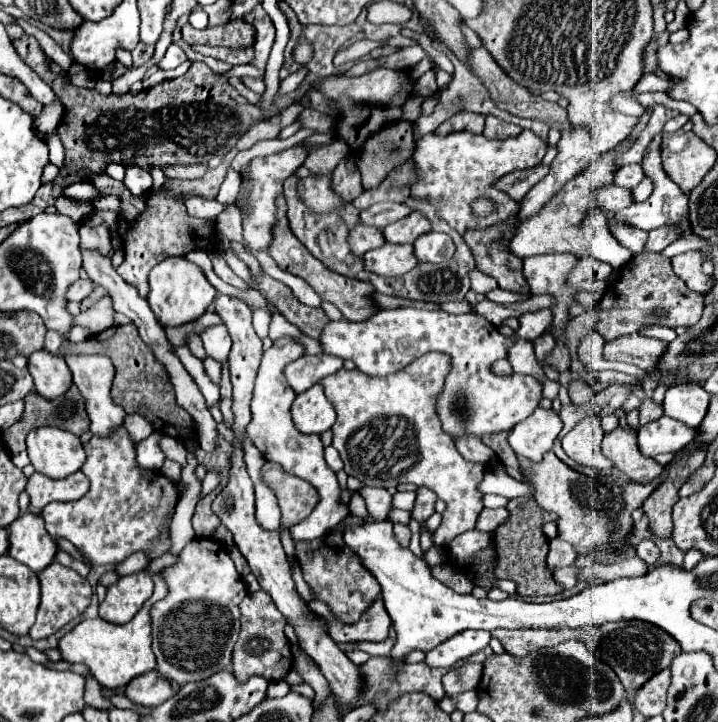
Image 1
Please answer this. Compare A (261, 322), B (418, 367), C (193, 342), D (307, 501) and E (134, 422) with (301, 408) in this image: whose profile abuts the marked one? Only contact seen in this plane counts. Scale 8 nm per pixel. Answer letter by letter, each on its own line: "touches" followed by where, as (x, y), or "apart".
A: apart
B: touches (329, 402)
C: apart
D: apart
E: apart

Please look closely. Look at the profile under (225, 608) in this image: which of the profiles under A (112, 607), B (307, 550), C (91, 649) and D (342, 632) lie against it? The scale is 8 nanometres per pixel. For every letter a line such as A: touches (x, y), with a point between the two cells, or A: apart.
A: touches (169, 566)
B: apart
C: touches (150, 618)
D: apart

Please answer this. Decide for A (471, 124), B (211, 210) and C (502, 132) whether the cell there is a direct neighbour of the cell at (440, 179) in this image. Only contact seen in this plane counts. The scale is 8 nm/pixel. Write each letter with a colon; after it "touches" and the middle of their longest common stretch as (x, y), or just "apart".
A: touches (458, 131)
B: apart
C: touches (500, 138)

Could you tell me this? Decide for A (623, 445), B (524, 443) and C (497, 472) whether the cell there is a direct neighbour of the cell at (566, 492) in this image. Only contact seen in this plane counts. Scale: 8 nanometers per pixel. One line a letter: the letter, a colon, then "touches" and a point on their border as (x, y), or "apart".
A: touches (650, 480)
B: touches (534, 460)
C: touches (531, 486)

